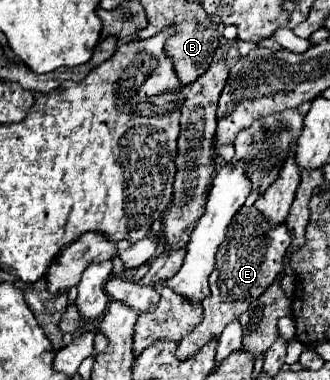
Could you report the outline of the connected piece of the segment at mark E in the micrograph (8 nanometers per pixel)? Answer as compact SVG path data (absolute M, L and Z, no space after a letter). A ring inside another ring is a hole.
M243 205L233 221L227 227L227 239L221 243L217 251L217 263L211 275L211 293L203 301L203 319L199 325L191 329L185 339L177 345L177 359L187 359L195 351L203 347L205 341L219 337L223 327L235 319L239 319L241 311L249 307L251 301L255 301L283 271L283 255L291 245L291 237L287 231L287 225L271 225L265 215L255 209L255 205L247 207Z

